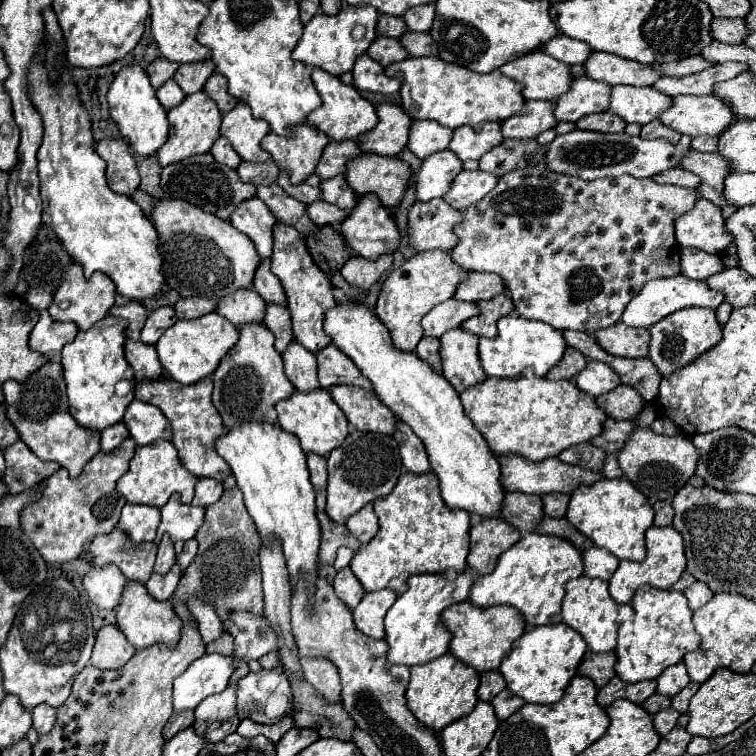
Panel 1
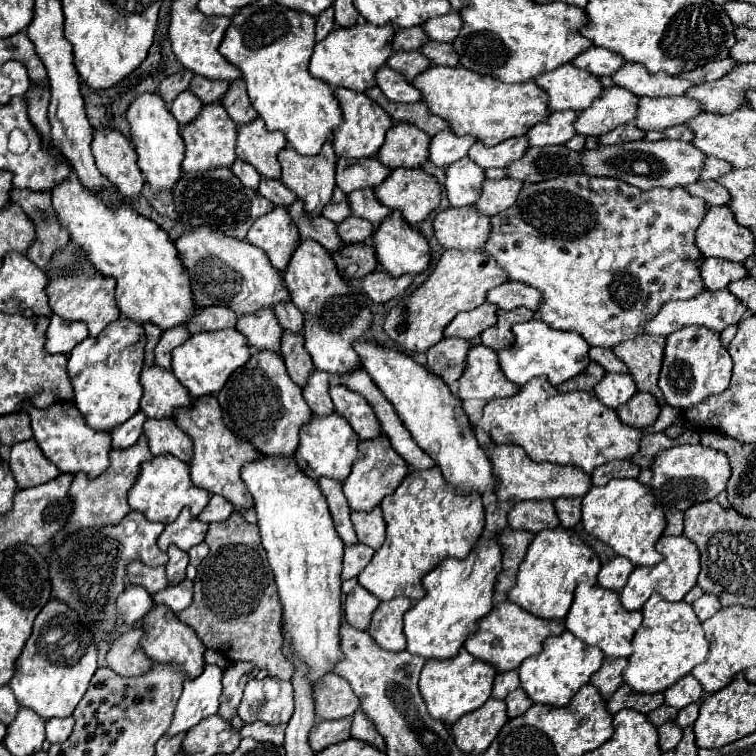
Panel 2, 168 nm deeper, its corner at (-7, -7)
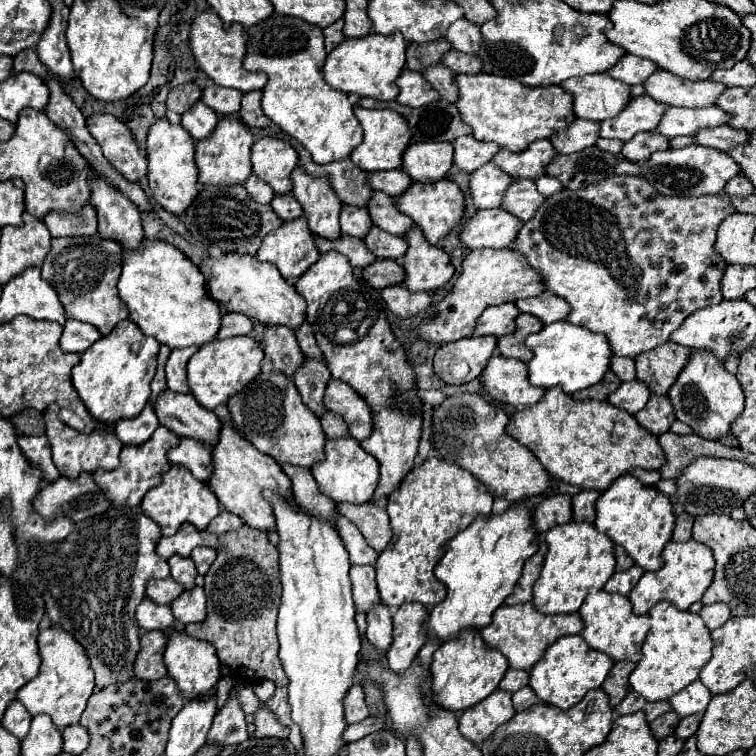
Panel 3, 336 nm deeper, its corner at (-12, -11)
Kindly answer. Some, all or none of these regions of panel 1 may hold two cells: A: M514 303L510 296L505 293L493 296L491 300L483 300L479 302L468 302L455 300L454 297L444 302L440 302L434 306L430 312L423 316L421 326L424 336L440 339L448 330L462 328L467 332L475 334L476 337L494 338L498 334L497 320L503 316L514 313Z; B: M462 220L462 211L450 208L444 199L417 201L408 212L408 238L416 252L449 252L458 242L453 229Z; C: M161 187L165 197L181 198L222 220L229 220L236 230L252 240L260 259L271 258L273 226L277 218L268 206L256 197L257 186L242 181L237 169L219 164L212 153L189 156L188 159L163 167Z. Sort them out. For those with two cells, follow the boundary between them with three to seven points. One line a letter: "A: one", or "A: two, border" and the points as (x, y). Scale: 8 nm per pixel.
A: two, border (475, 303), (478, 311), (458, 326)
B: one
C: two, border (255, 196), (244, 199), (231, 212), (228, 217), (229, 219)

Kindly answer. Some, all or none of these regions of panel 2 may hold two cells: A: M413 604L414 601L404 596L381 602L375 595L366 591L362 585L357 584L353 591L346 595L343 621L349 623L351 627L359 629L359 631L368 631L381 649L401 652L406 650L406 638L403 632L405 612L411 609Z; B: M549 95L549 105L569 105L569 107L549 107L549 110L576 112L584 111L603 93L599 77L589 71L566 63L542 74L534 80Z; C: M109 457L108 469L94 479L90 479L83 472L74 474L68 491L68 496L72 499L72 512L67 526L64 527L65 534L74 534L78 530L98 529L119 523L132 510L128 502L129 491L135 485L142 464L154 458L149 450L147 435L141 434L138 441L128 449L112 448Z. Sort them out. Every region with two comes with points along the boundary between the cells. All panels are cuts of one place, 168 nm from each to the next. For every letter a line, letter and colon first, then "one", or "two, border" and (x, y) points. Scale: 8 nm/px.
A: two, border (381, 602), (372, 614), (367, 627), (368, 630)
B: one
C: one

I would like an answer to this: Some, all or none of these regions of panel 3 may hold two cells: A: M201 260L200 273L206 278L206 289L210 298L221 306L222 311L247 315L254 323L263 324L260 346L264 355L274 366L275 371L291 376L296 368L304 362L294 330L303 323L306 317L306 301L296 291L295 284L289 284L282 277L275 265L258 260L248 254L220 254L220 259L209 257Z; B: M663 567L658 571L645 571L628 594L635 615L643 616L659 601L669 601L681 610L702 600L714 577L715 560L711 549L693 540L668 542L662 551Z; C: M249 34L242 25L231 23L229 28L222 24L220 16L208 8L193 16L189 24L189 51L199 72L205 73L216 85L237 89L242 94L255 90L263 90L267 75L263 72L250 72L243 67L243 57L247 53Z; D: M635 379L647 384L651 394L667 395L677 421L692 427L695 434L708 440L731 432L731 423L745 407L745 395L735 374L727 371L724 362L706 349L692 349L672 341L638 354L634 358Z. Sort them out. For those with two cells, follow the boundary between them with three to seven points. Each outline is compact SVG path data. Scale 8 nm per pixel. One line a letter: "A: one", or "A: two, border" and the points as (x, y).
A: two, border (265, 326), (268, 324), (283, 324), (293, 330)
B: one
C: one
D: two, border (693, 349), (667, 390), (667, 394)

